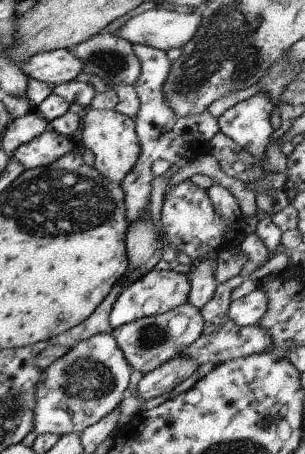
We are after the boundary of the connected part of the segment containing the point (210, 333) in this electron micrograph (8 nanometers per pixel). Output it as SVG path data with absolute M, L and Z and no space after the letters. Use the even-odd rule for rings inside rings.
M237 275L227 280L227 282L217 285L215 292L213 292L211 296L211 300L208 300L207 304L200 310L204 320L204 328L203 332L201 332L201 336L199 336L193 344L185 346L185 350L181 350L179 356L189 356L189 358L193 358L193 360L197 362L197 366L201 366L207 362L212 362L217 366L233 359L268 351L269 346L273 344L273 340L271 340L271 336L267 334L267 330L259 328L256 324L239 326L235 324L227 314L227 310L229 310L229 306L232 302L231 293L243 281L244 277Z

